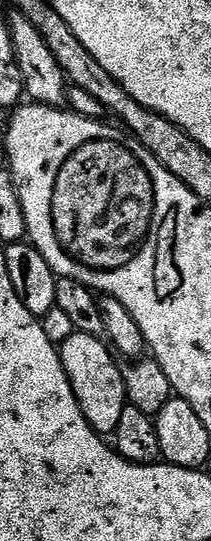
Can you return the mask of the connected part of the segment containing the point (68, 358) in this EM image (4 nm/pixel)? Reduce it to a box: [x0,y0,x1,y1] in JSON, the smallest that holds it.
[58,330,128,434]

